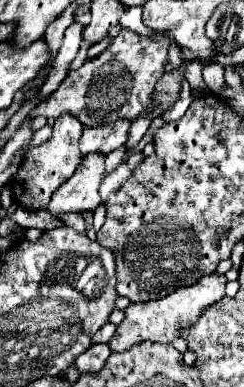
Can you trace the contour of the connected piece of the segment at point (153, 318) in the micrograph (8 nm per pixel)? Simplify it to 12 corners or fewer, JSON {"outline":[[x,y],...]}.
{"outline":[[219,273],[131,303],[109,341],[171,343],[225,295]]}

